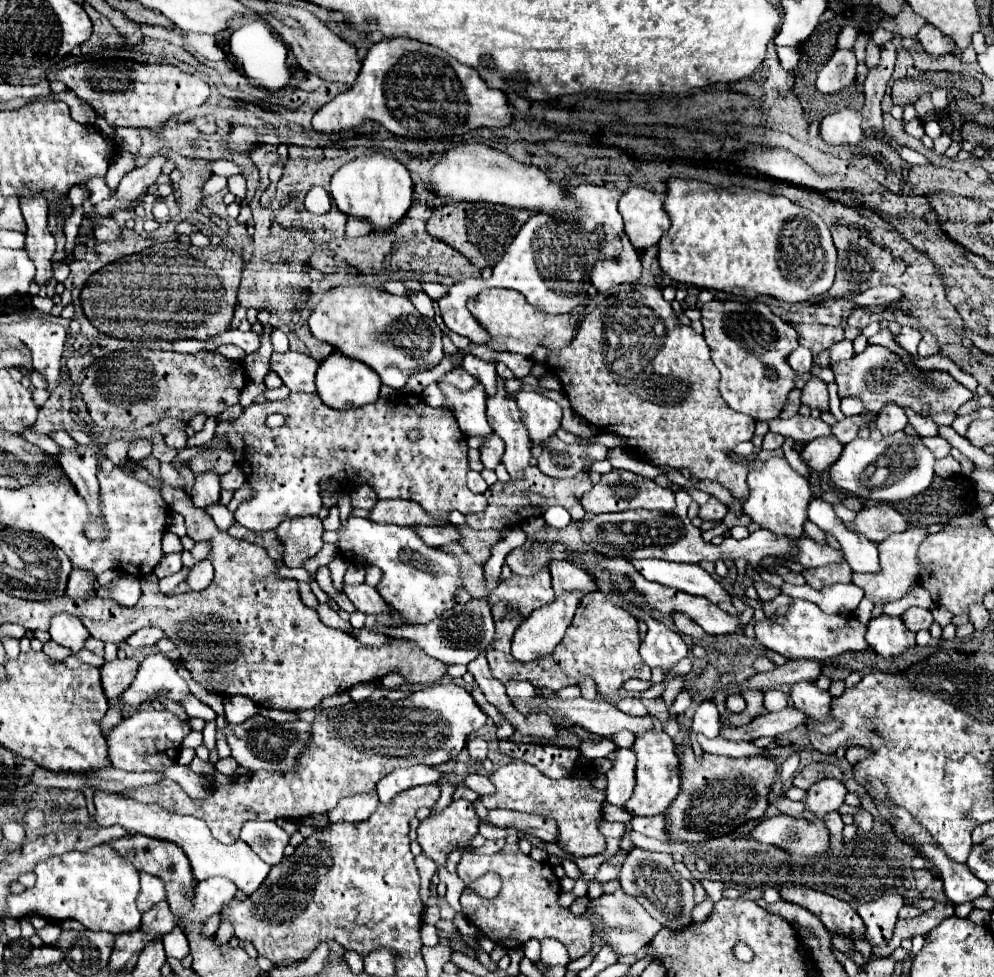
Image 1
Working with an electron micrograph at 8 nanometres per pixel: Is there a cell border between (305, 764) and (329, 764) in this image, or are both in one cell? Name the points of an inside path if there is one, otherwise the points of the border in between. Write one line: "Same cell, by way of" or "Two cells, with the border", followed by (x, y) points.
Same cell, by way of (316, 768)

